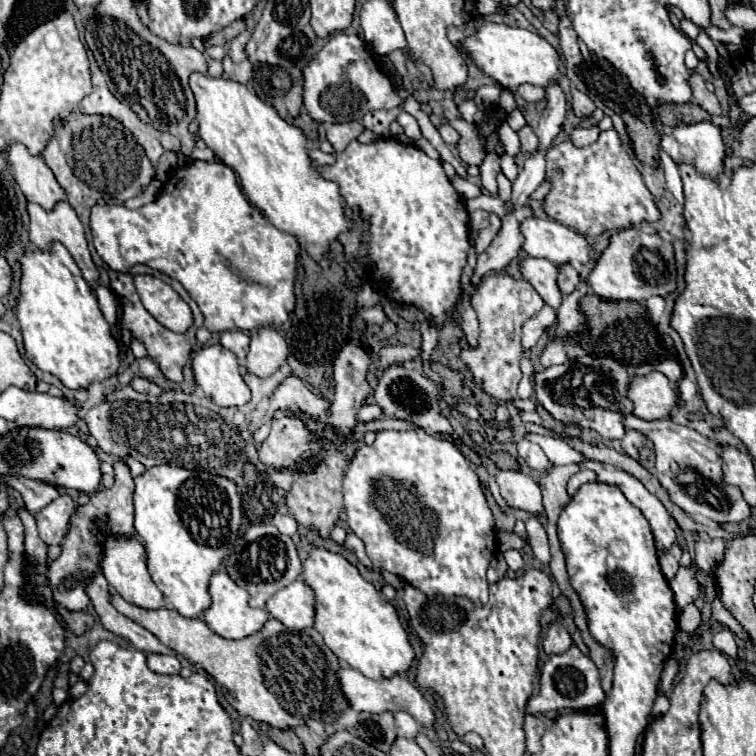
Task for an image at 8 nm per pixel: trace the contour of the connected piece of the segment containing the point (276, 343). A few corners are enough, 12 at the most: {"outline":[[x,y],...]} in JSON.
{"outline":[[251,332],[247,370],[271,376],[289,354],[283,332]]}

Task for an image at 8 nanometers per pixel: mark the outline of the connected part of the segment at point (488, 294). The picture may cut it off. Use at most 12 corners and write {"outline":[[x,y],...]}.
{"outline":[[495,274],[471,304],[475,348],[461,360],[497,400],[521,380],[521,326],[545,302],[529,282]]}

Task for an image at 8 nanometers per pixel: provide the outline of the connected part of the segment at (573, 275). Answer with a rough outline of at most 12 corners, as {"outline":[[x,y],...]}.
{"outline":[[559,266],[559,288],[567,296],[579,286],[579,272]]}

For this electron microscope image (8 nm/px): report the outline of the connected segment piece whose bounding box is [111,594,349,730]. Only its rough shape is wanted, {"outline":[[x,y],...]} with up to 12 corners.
{"outline":[[119,612],[211,674],[241,716],[285,730],[349,708],[315,628],[243,640],[203,620]]}

